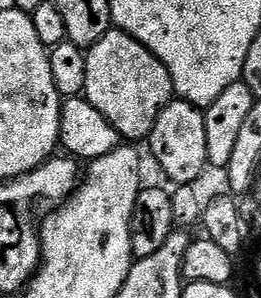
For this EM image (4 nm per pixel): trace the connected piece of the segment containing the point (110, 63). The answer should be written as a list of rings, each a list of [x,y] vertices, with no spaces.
[[[119,28],[110,31],[92,45],[86,53],[88,78],[85,97],[112,126],[116,126],[119,137],[126,142],[145,141],[156,126],[156,118],[164,111],[174,96],[172,78],[168,70],[136,38]]]

